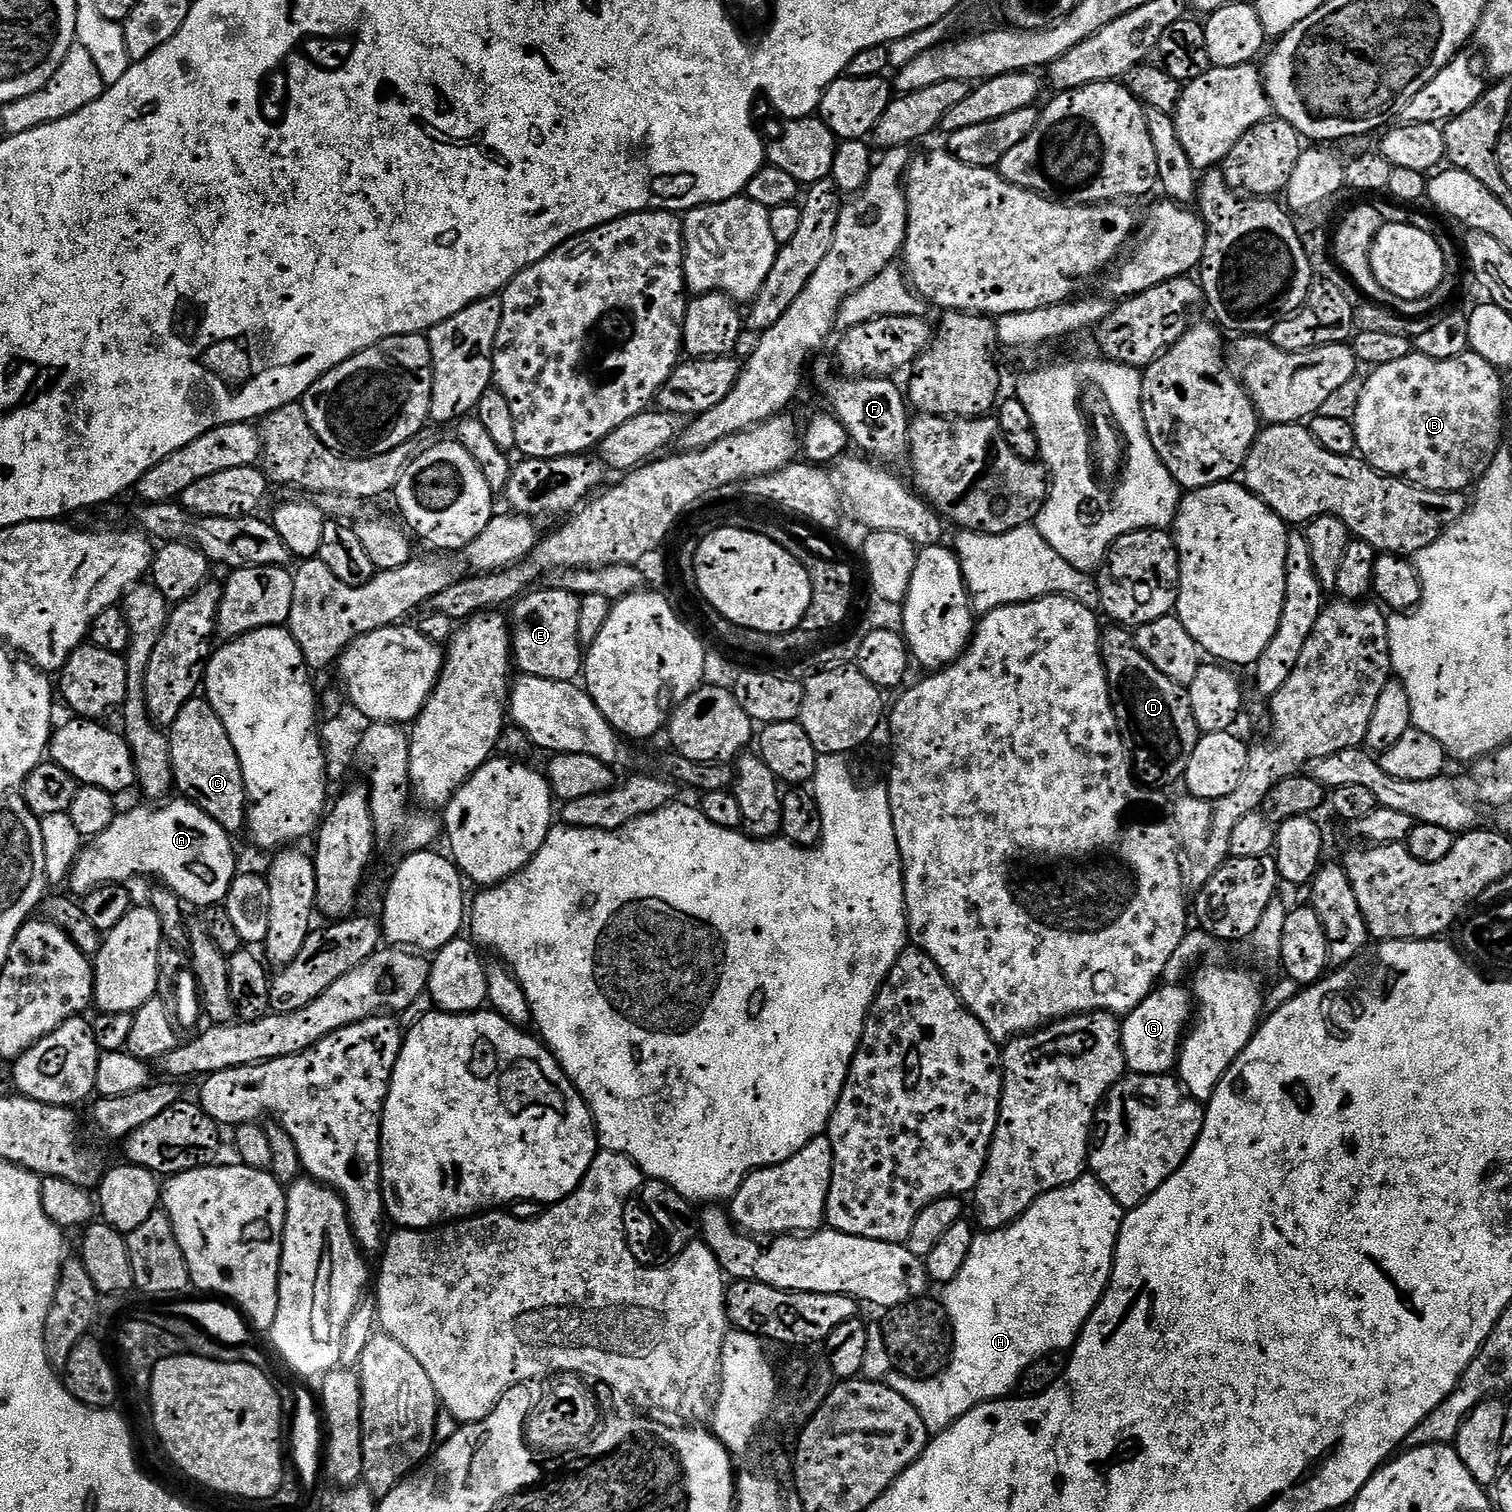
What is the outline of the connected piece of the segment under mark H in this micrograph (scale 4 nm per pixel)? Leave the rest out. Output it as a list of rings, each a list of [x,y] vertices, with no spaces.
[[[1085,1174],[1066,1186],[1042,1194],[1013,1224],[1007,1224],[1005,1228],[999,1228],[996,1232],[983,1231],[981,1234],[973,1235],[970,1254],[966,1254],[966,1263],[963,1264],[962,1270],[958,1270],[958,1278],[954,1278],[942,1288],[942,1292],[944,1292],[942,1303],[944,1311],[948,1313],[948,1323],[952,1330],[952,1358],[948,1361],[948,1367],[933,1380],[911,1380],[909,1376],[903,1376],[902,1373],[893,1371],[886,1381],[888,1387],[893,1388],[898,1394],[902,1394],[902,1398],[906,1398],[906,1402],[910,1402],[910,1406],[914,1406],[914,1410],[918,1410],[918,1418],[922,1418],[928,1433],[945,1432],[955,1420],[962,1418],[970,1410],[977,1408],[979,1404],[988,1404],[991,1400],[1007,1397],[1011,1393],[1008,1391],[1011,1388],[1013,1391],[1019,1385],[1020,1375],[1034,1362],[1038,1362],[1038,1358],[1067,1353],[1076,1345],[1077,1336],[1083,1330],[1092,1311],[1100,1305],[1100,1299],[1108,1289],[1108,1280],[1112,1276],[1112,1263],[1116,1257],[1118,1234],[1125,1215],[1125,1209],[1121,1208],[1119,1202],[1109,1194],[1106,1186],[1102,1186],[1102,1182],[1098,1182],[1095,1176]]]

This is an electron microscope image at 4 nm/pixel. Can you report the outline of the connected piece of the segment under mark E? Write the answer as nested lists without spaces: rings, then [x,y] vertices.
[[[563,586],[536,591],[521,596],[511,609],[510,639],[515,667],[521,668],[519,671],[525,676],[575,681],[582,672],[582,645],[578,638],[581,597]]]

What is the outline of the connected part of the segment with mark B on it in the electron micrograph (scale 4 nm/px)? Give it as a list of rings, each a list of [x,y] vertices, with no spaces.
[[[1413,350],[1406,358],[1398,358],[1398,362],[1386,362],[1386,366],[1378,366],[1369,371],[1362,386],[1362,398],[1358,398],[1356,411],[1356,447],[1359,455],[1377,472],[1406,480],[1417,488],[1429,488],[1432,492],[1464,492],[1475,485],[1483,476],[1487,468],[1494,462],[1496,451],[1502,446],[1500,435],[1504,432],[1504,384],[1500,381],[1501,373],[1486,358],[1471,350],[1464,352],[1458,358],[1435,360],[1426,358],[1423,354]]]

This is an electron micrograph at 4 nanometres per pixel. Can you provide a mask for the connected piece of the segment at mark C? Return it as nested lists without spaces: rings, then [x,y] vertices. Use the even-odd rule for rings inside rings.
[[[193,698],[182,706],[178,718],[170,725],[168,745],[175,791],[214,818],[229,834],[243,833],[248,818],[248,791],[242,778],[242,766],[234,742],[230,742],[230,734],[226,734],[226,726],[222,726],[207,699]]]

